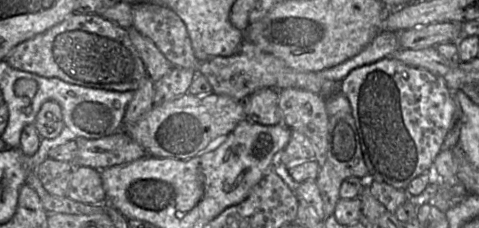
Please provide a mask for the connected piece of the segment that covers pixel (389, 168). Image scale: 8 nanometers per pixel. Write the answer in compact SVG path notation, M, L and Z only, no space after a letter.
M385 57L352 70L339 90L351 107L369 181L405 190L414 178L432 171L455 110L453 93L441 76Z

